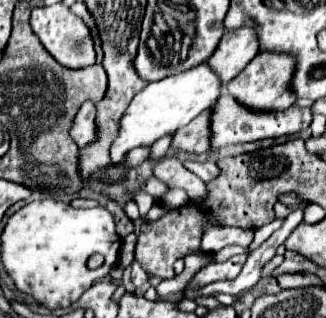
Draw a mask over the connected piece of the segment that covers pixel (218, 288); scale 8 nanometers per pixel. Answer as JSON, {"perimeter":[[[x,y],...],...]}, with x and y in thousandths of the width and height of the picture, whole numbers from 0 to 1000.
{"perimeter":[[[862,610],[856,635],[868,635],[874,648],[887,648],[899,667],[887,667],[887,679],[868,692],[868,711],[837,730],[752,824],[739,862],[721,881],[702,887],[647,887],[635,899],[617,899],[604,912],[567,912],[567,937],[617,937],[617,931],[653,931],[653,925],[733,925],[770,899],[782,899],[801,881],[801,849],[807,836],[844,805],[850,774],[862,774],[887,736],[905,723],[905,711],[917,711],[929,698],[929,629],[905,610]]]}

